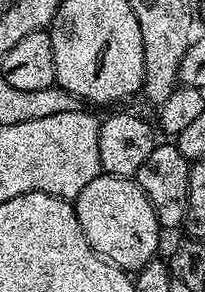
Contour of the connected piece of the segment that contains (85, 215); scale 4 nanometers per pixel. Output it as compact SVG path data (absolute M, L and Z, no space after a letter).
M102 172L82 188L74 205L78 224L82 224L82 232L86 232L86 240L111 265L125 272L135 272L157 257L162 229L151 200L133 179Z

